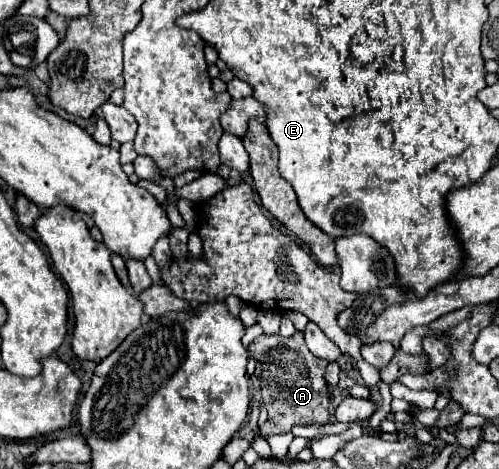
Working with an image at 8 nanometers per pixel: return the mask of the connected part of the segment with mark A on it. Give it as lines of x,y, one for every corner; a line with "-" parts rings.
300,331
292,337
280,335
260,335
248,345
250,357
256,355
256,371
254,375
260,381
264,407
268,411
268,421
260,427
262,435
280,435
288,433
294,425
310,425
310,423
328,423
328,383
324,381
324,371
328,361
314,357

